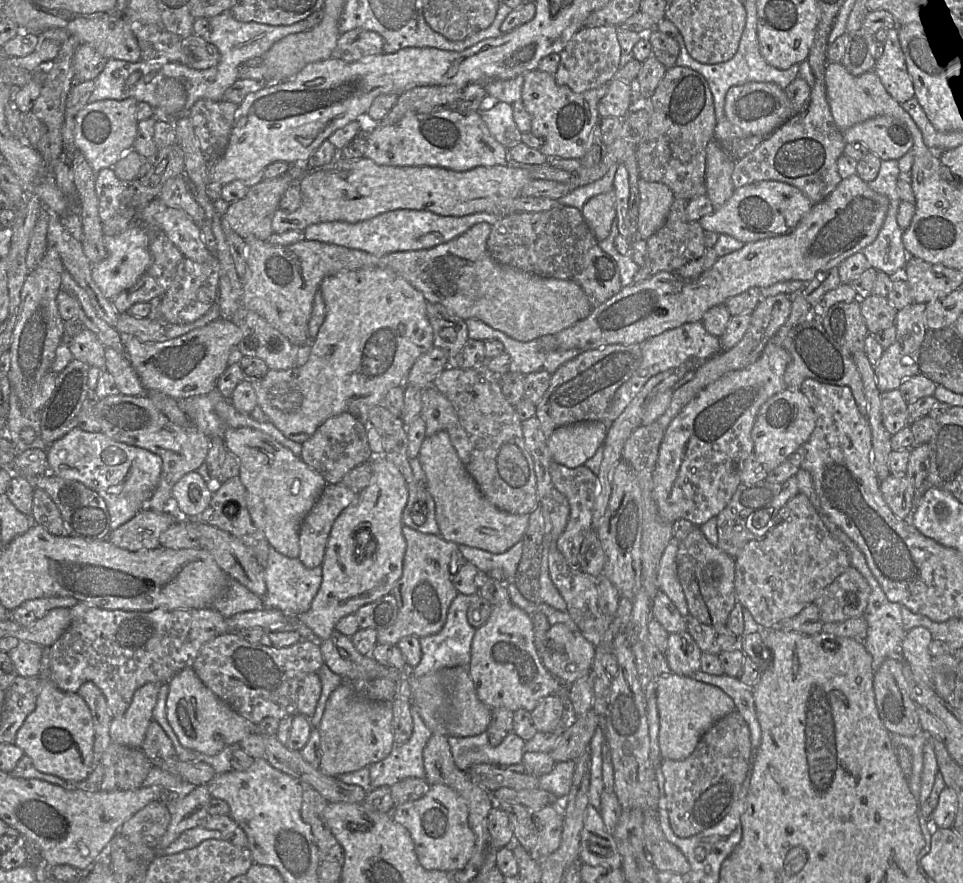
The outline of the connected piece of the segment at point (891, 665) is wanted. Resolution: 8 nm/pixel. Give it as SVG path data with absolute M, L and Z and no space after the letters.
M900 657L887 658L875 671L874 691L879 716L890 734L912 737L922 730L919 707L910 697L909 686L902 673Z

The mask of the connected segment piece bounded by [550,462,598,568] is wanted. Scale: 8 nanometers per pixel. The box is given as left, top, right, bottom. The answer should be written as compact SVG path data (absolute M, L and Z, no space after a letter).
M555 462L550 465L550 474L553 485L567 498L570 507L567 525L555 541L555 546L571 567L579 568L580 547L586 534L592 528L592 509L595 502L598 478L596 474L584 465L569 468Z

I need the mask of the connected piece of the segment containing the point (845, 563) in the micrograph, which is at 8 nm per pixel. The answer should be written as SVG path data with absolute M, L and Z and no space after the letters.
M798 493L775 516L775 525L761 539L749 542L735 561L737 602L747 609L761 629L771 629L814 603L822 591L851 566L844 545L826 528L808 497Z

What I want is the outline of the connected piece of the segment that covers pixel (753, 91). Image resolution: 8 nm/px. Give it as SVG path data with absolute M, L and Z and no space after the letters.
M749 82L731 87L725 97L725 117L746 135L767 137L795 113L784 89L771 82Z

